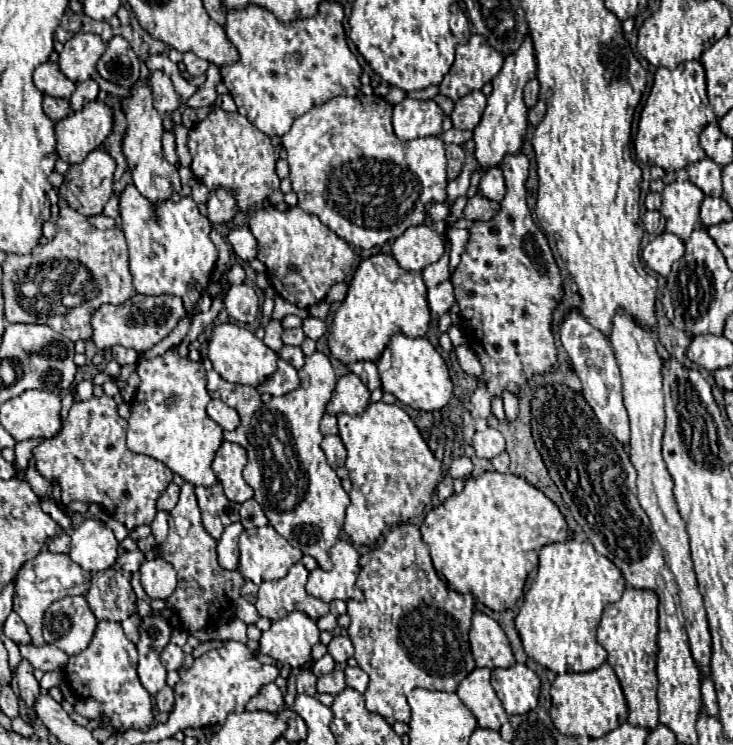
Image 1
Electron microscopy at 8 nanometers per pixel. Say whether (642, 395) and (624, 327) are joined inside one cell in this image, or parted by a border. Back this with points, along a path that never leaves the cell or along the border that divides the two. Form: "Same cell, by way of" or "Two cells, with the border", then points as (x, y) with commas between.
Same cell, by way of (636, 361)

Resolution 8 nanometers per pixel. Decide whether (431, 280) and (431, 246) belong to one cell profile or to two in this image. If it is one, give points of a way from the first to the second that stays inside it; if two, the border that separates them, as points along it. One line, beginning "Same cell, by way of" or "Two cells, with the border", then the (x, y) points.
Two cells, with the border (421, 271), (426, 266), (438, 262), (444, 255), (445, 245), (439, 236), (439, 232)

